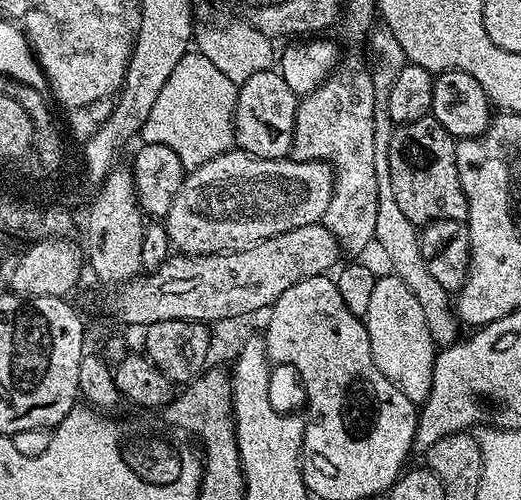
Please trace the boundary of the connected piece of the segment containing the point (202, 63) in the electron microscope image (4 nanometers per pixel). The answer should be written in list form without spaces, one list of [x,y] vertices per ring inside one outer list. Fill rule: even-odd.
[[[190,51],[168,75],[163,90],[145,116],[141,135],[146,144],[171,148],[185,168],[194,169],[228,152],[233,140],[233,119],[238,84],[201,53]]]

